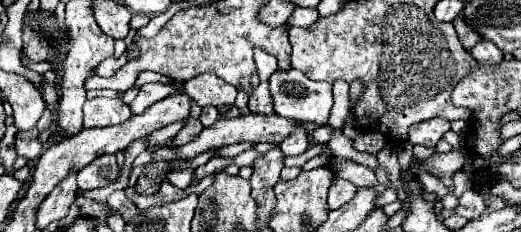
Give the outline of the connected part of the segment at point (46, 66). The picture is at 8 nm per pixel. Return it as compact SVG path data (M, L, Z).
M22 53L20 55L20 58L21 58L21 61L24 62L30 70L35 71L39 74L43 74L47 71L55 71L56 70L52 63L49 63L49 62L35 63L35 62L32 62L26 56L24 56L24 54L22 54Z

